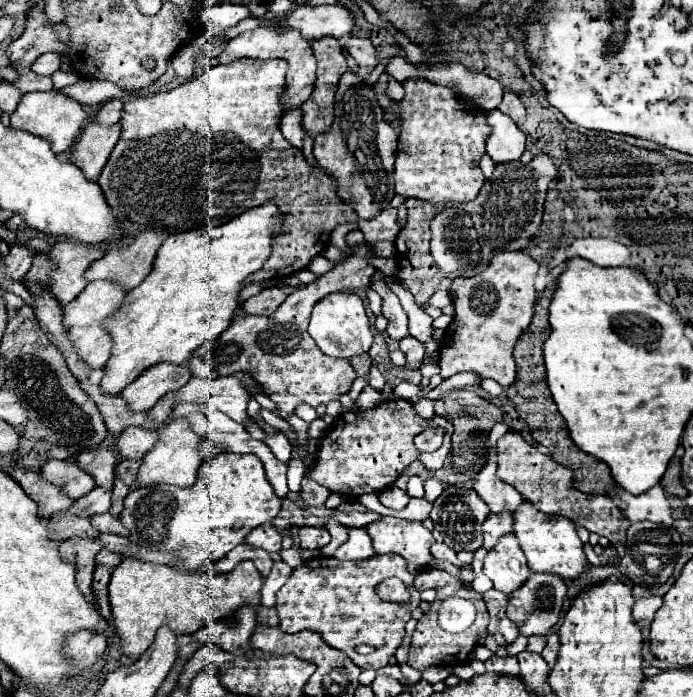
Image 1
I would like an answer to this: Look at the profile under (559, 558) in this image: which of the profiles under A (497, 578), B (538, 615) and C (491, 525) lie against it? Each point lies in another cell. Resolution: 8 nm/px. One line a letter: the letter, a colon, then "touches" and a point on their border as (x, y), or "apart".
A: touches (523, 552)
B: touches (550, 573)
C: touches (513, 524)

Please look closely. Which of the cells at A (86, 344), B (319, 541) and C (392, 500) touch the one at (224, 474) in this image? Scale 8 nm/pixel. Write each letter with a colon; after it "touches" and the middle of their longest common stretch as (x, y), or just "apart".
A: apart
B: apart
C: apart

